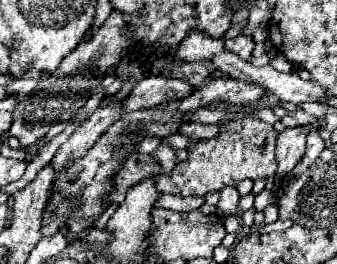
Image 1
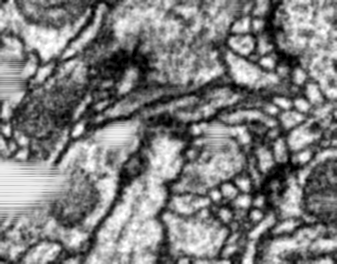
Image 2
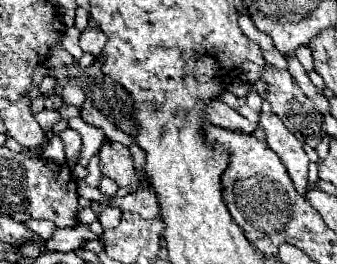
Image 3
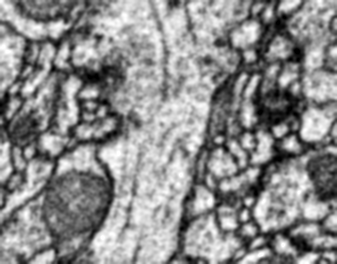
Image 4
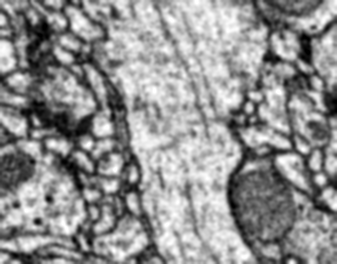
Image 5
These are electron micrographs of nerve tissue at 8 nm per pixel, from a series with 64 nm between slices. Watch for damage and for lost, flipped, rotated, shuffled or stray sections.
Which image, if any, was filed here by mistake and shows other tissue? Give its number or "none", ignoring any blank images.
none

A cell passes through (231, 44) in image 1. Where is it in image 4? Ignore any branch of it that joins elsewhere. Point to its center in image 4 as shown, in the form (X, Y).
(246, 36)

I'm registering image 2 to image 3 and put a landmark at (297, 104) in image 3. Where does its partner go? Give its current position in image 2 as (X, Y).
(39, 104)

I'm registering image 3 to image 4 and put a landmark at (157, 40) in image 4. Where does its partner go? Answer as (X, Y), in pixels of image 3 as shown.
(179, 40)

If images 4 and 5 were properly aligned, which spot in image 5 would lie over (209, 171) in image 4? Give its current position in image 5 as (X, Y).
(127, 171)

